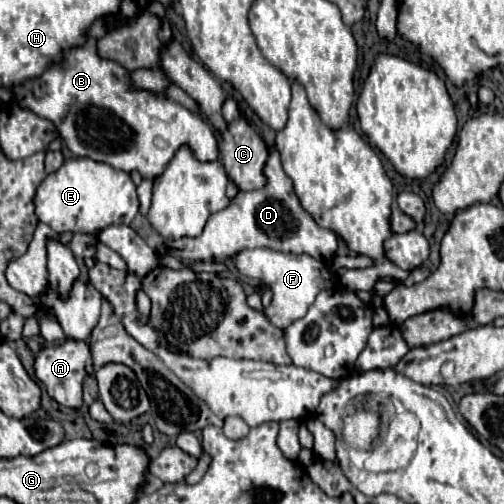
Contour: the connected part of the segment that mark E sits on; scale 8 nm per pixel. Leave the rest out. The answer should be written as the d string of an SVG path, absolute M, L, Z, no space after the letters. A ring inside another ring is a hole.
M74 157L68 159L58 171L50 173L38 187L36 197L34 197L34 205L36 205L36 217L38 221L46 223L52 227L54 233L92 233L96 235L102 227L108 225L130 225L130 221L136 217L138 213L138 197L136 197L136 185L132 183L130 175L112 167L106 167L106 163L94 163L92 159L82 159L82 157Z

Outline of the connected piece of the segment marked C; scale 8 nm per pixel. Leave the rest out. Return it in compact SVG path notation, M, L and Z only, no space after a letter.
M232 97L226 99L224 107L222 107L224 119L228 123L228 129L218 137L220 143L220 151L222 151L222 165L226 167L228 177L240 187L240 191L254 191L254 189L262 189L266 185L266 175L264 175L264 165L268 161L268 147L264 145L264 141L260 139L260 135L246 123L246 119L238 113L238 105Z

